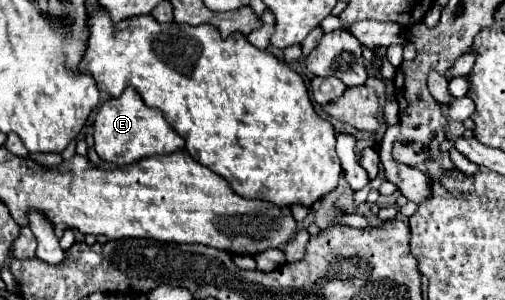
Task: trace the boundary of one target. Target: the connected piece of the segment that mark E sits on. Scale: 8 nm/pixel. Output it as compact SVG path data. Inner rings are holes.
M128 86L122 96L110 98L100 104L100 110L93 121L94 148L98 156L106 162L114 162L118 166L132 164L140 158L154 154L170 154L184 148L184 140L172 130L172 126L164 120L162 112L156 108L148 108L140 94Z

